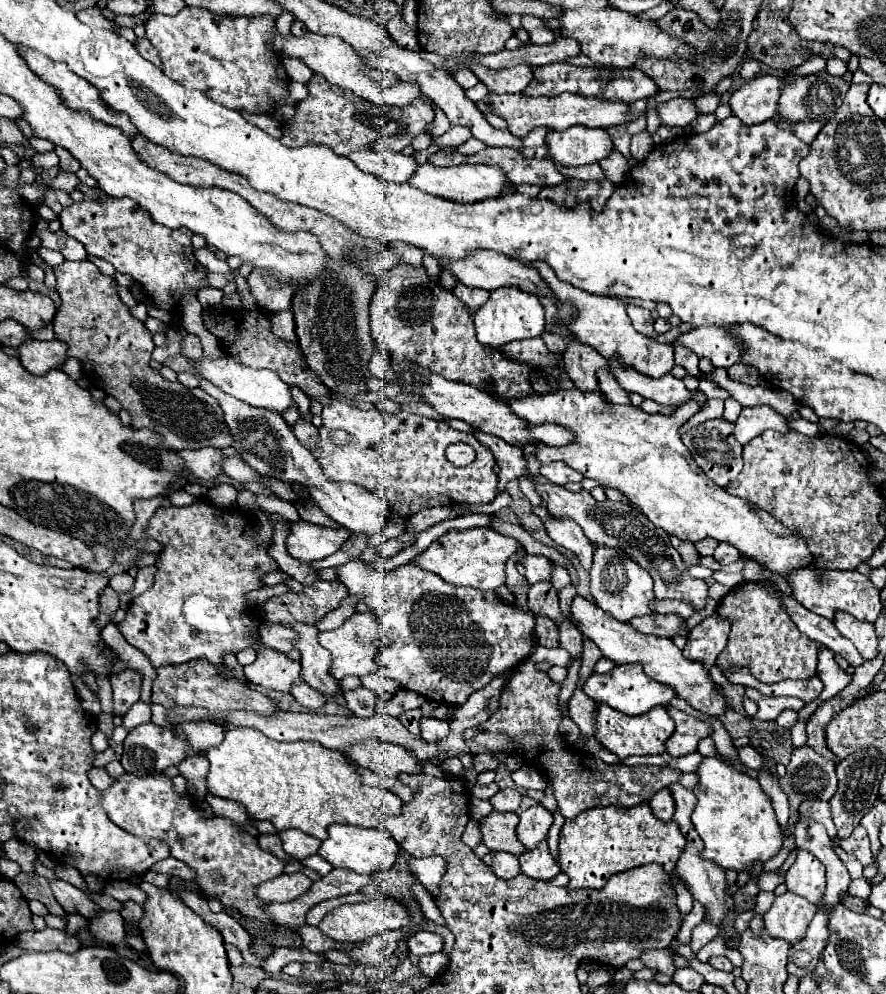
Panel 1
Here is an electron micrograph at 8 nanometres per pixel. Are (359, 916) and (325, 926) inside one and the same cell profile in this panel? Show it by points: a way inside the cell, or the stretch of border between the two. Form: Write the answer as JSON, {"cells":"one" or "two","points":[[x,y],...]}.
{"cells":"one","points":[[343,924]]}

